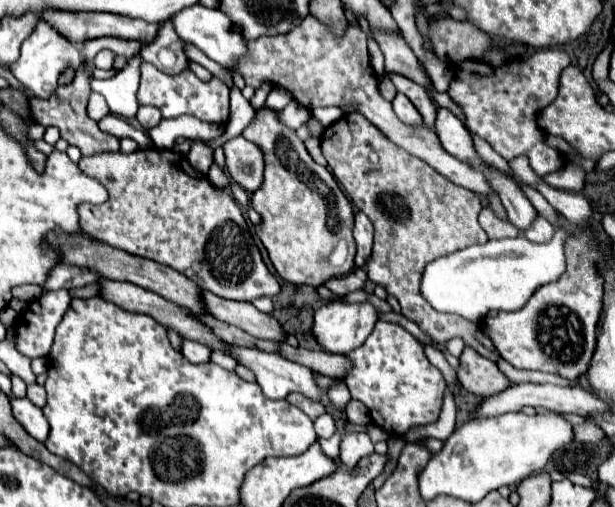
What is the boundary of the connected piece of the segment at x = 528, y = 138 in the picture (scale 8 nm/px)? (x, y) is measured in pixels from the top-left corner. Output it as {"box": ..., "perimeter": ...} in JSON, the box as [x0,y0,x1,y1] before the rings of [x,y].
{"box":[449,49,569,175],"perimeter":[[[543,49],[527,59],[509,61],[507,69],[467,59],[455,63],[455,79],[449,87],[449,95],[461,105],[467,117],[467,129],[485,139],[503,159],[527,155],[535,173],[547,175],[557,171],[565,157],[543,143],[543,131],[537,127],[537,113],[557,97],[559,77],[569,63],[569,55],[561,49]]]}

